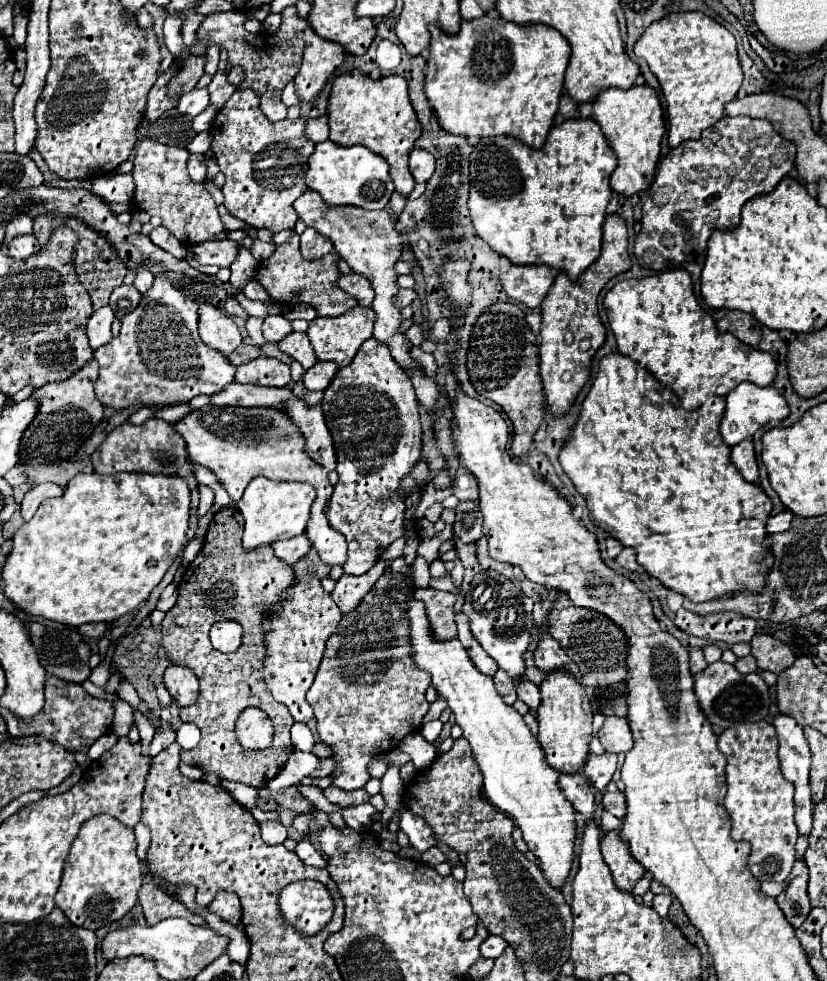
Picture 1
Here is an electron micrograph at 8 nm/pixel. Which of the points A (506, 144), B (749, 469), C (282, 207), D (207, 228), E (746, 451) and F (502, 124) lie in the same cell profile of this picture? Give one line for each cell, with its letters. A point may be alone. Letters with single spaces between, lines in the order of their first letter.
A
B E
C
D
F

